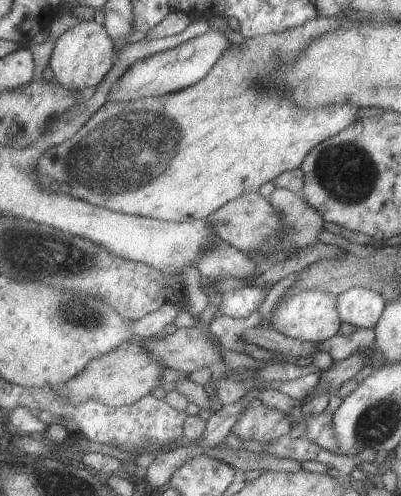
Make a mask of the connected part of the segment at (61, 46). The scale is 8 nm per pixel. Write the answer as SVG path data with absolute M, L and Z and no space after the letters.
M80 20L75 28L68 29L54 43L49 61L50 67L57 79L66 89L88 92L95 90L100 83L109 78L118 69L115 41L105 25L96 21Z

